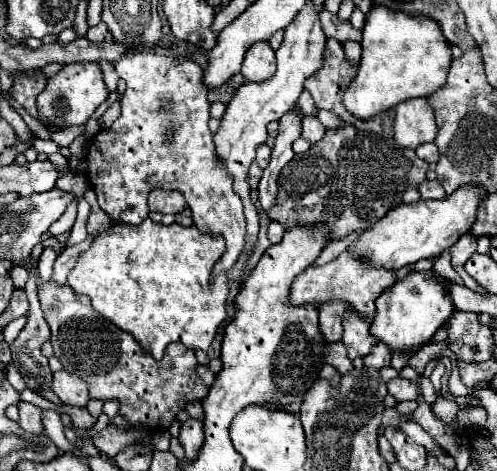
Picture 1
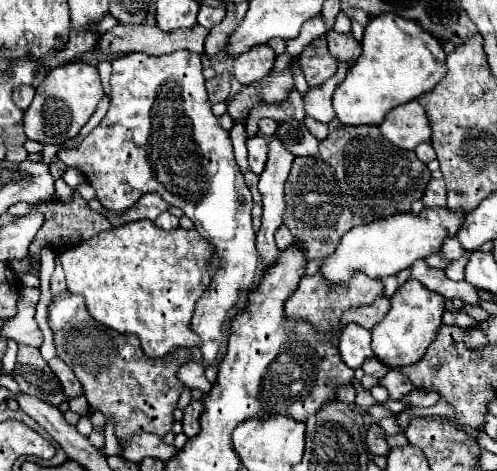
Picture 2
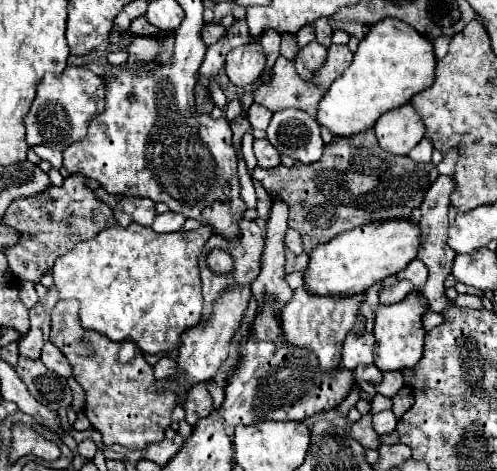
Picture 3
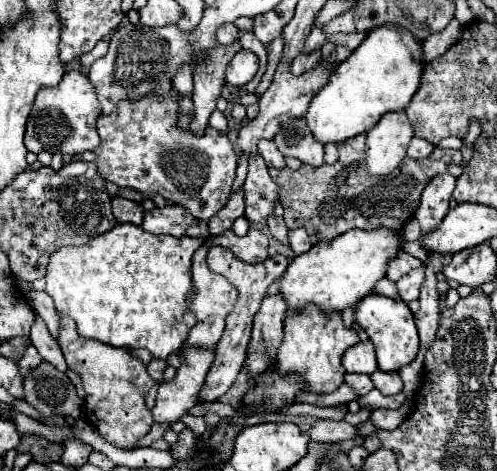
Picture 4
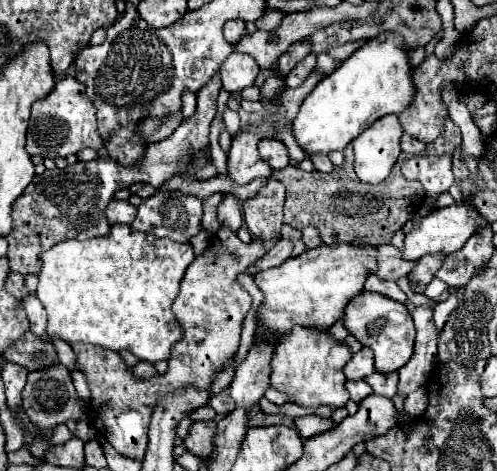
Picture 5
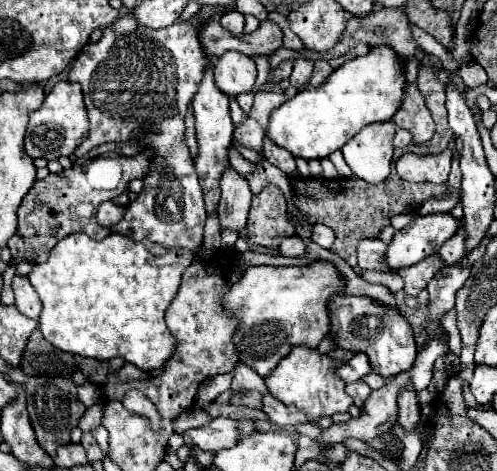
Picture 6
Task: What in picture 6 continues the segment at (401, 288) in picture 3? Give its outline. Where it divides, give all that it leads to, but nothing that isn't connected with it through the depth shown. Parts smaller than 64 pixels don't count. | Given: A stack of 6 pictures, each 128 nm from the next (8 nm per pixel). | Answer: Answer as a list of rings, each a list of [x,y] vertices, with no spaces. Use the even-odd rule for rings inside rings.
[[[462,224],[462,228],[452,236],[452,240],[448,240],[440,250],[440,258],[444,258],[444,262],[450,266],[450,264],[456,264],[466,252],[466,228]]]

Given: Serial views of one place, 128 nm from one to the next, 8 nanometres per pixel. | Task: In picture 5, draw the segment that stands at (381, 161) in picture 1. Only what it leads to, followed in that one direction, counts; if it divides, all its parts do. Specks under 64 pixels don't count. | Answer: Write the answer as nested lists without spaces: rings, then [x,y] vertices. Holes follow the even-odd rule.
[[[448,118],[444,124],[444,132],[430,144],[426,144],[426,150],[422,154],[446,154],[454,152],[460,146],[460,128]],[[348,146],[344,150],[344,166],[342,168],[334,168],[330,174],[320,174],[320,172],[304,172],[302,168],[296,168],[296,166],[288,166],[284,170],[274,170],[272,176],[276,180],[280,180],[286,188],[286,204],[284,204],[284,224],[296,228],[296,230],[302,230],[306,226],[314,226],[320,230],[320,236],[322,240],[330,246],[330,244],[384,244],[384,242],[390,242],[392,234],[396,230],[400,230],[418,210],[420,206],[424,204],[424,188],[420,182],[412,182],[412,180],[404,180],[404,176],[400,174],[400,162],[404,158],[400,158],[388,180],[384,184],[378,184],[378,186],[370,186],[370,184],[362,184],[358,180],[358,176],[354,174],[354,158],[352,158],[352,148]]]

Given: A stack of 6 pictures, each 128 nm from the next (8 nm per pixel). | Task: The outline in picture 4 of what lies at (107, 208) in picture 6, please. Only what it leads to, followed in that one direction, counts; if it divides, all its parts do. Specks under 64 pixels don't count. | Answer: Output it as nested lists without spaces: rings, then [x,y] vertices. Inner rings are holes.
[[[112,198],[112,214],[120,224],[124,224],[124,222],[140,224],[144,210],[138,202],[132,202],[126,198]]]

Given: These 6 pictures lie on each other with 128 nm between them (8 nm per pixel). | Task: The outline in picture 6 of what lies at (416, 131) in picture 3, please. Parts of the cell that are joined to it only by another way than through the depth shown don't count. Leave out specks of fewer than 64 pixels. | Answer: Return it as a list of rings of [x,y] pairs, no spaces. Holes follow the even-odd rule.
[[[380,122],[364,126],[350,142],[342,146],[346,164],[352,168],[354,176],[378,184],[390,174],[392,162],[392,136],[394,122]]]

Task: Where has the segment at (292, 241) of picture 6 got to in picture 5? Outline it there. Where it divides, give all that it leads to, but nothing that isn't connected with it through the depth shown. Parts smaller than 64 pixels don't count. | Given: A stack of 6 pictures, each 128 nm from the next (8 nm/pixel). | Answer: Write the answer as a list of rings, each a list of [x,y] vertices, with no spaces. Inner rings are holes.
[[[280,238],[276,242],[276,246],[272,250],[268,250],[256,264],[246,268],[246,272],[254,276],[260,270],[268,270],[272,266],[280,266],[280,264],[284,264],[292,256],[292,250],[294,250],[294,244],[290,240],[286,240],[286,238]]]

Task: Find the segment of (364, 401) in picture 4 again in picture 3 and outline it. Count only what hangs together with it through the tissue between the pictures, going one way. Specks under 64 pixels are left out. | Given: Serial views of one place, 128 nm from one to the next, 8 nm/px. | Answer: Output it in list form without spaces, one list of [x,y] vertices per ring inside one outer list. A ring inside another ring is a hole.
[[[404,386],[396,396],[392,396],[392,412],[396,418],[400,418],[408,408],[412,408],[412,390],[408,386]]]

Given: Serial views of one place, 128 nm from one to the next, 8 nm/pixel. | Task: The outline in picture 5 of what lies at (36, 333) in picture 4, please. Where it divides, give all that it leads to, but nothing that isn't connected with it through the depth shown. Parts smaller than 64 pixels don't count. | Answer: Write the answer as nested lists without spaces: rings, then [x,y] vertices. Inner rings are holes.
[[[28,294],[26,298],[22,298],[22,308],[26,310],[28,314],[28,320],[30,320],[30,330],[40,336],[40,338],[48,338],[46,336],[46,312],[44,312],[44,306],[40,304],[40,300],[36,298],[36,294]]]

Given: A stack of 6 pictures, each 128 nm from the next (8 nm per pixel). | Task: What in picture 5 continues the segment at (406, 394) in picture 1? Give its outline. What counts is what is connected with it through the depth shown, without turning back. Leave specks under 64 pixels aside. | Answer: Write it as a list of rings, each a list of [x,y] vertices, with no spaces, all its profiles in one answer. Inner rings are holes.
[[[374,372],[366,378],[366,382],[372,386],[372,390],[380,396],[388,396],[392,398],[396,394],[396,384],[398,384],[398,374],[382,374],[382,372]]]

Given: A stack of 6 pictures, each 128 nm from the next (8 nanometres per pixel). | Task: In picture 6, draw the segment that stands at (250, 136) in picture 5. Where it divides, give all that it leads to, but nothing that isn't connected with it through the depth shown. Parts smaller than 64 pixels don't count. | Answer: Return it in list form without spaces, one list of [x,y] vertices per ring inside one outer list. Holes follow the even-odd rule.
[[[228,168],[228,172],[224,172],[220,180],[220,190],[222,190],[218,204],[220,228],[242,232],[246,228],[250,200],[252,200],[252,192],[246,178]]]

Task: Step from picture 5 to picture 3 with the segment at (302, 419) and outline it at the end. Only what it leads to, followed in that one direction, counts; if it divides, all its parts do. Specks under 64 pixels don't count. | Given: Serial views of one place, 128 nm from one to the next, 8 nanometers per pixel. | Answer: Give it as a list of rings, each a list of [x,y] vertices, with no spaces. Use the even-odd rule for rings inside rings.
[[[376,393],[370,402],[371,413],[375,414],[381,412],[382,410],[389,410],[392,407],[392,401],[390,398],[382,396]],[[364,414],[356,424],[352,424],[352,428],[346,430],[348,436],[352,436],[356,442],[360,442],[364,448],[378,448],[378,434],[372,428],[372,414]]]

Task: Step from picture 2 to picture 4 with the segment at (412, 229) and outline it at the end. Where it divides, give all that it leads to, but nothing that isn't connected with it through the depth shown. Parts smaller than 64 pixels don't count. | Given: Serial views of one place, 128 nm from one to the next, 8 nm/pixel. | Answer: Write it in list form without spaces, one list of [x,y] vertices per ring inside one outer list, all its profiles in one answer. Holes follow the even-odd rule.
[[[380,228],[380,232],[352,230],[332,242],[312,246],[308,252],[296,256],[288,264],[286,272],[276,280],[288,310],[302,310],[308,304],[316,304],[324,312],[332,314],[334,310],[342,312],[344,308],[354,306],[374,290],[376,280],[384,278],[384,264],[388,264],[388,256],[392,256],[392,252],[398,252],[398,244],[398,236]]]

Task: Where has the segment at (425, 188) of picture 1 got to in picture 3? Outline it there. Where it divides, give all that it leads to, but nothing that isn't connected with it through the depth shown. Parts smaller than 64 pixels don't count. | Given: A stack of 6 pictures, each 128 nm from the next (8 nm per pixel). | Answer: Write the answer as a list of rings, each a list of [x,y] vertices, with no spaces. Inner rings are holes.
[[[438,176],[438,180],[430,186],[430,190],[426,192],[424,202],[420,206],[420,212],[422,212],[422,220],[420,220],[422,244],[418,248],[418,258],[426,264],[426,268],[430,272],[420,294],[428,302],[430,310],[444,310],[444,308],[452,306],[452,302],[446,302],[446,298],[444,298],[444,280],[450,274],[450,268],[452,268],[452,262],[454,262],[454,256],[456,256],[456,252],[452,248],[448,248],[448,244],[446,244],[446,238],[448,238],[448,206],[450,206],[452,190],[454,190],[454,180],[450,176]]]

